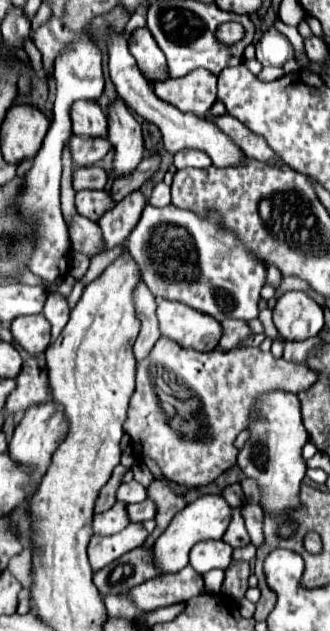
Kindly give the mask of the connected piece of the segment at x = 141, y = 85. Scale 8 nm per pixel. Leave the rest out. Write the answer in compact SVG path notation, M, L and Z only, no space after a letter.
M108 30L108 56L110 56L110 78L116 86L118 96L130 106L130 110L134 114L138 114L142 120L146 120L146 122L160 128L162 140L164 140L164 146L166 146L168 152L176 154L182 148L198 148L198 150L207 152L212 163L219 168L236 166L236 164L242 162L242 158L244 158L242 150L238 150L238 146L234 146L234 142L230 142L230 138L226 138L212 122L208 122L204 118L198 118L194 114L180 112L178 108L170 106L168 102L160 100L154 94L152 84L142 76L142 72L136 66L136 60L128 52L126 38L122 34L112 32L112 30Z

